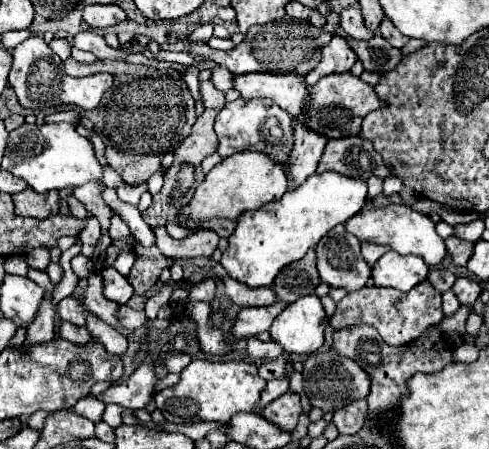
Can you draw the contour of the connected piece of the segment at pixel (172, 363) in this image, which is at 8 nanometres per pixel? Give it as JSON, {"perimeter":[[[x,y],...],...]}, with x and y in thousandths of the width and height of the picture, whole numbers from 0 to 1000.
{"perimeter":[[[354,786],[350,795],[337,800],[337,813],[346,822],[346,831],[370,831],[387,808],[391,808],[391,791],[387,786]]]}

